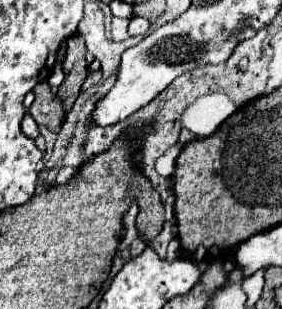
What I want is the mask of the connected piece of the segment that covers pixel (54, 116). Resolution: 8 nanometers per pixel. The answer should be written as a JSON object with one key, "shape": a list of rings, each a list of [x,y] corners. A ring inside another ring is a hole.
{"shape":[[[40,83],[36,89],[36,99],[34,103],[28,107],[28,113],[34,117],[36,123],[46,125],[52,131],[60,131],[62,121],[64,121],[64,107],[58,101],[56,95],[52,95],[48,83]]]}

